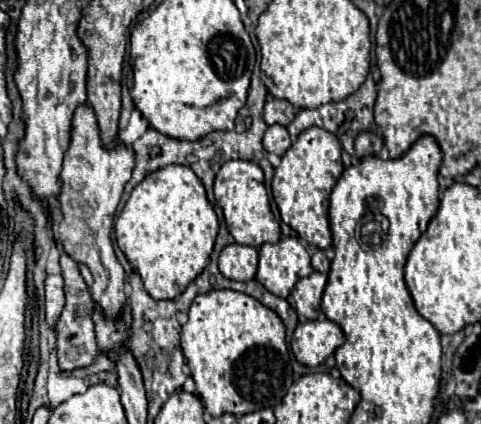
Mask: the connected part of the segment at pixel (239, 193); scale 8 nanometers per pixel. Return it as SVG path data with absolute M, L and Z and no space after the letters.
M233 159L221 165L215 177L215 201L223 209L227 229L237 243L259 249L263 243L275 243L281 239L279 223L275 221L269 207L269 195L263 183L263 169L253 161Z

